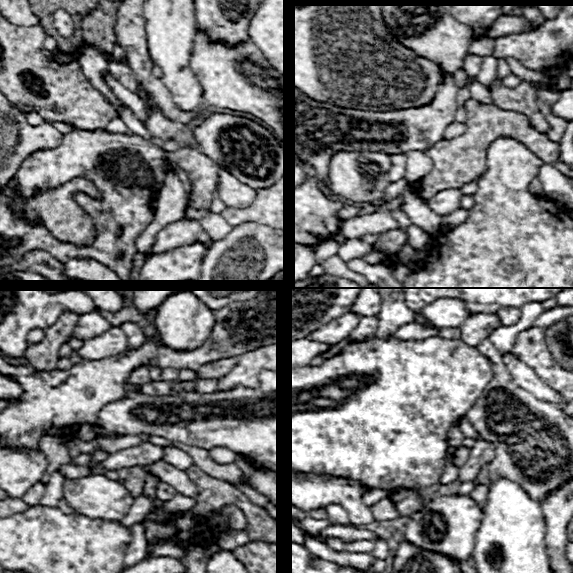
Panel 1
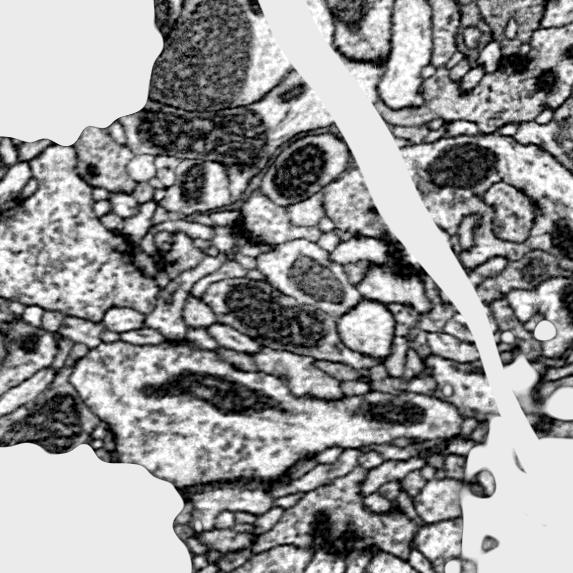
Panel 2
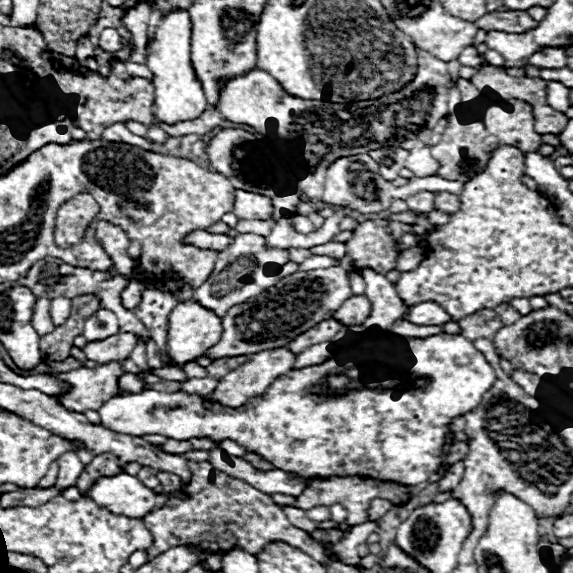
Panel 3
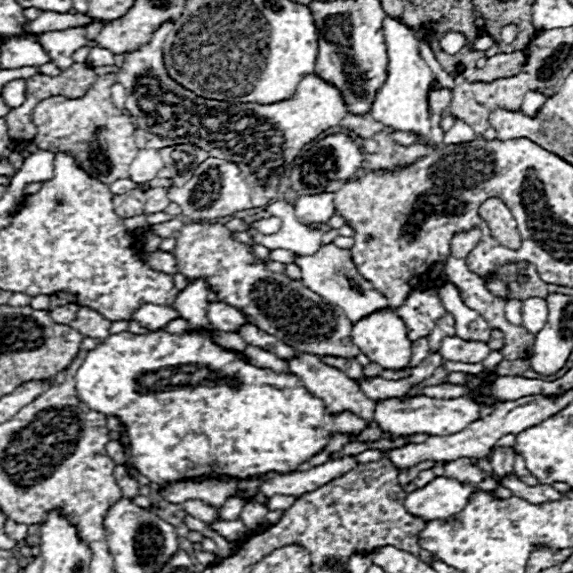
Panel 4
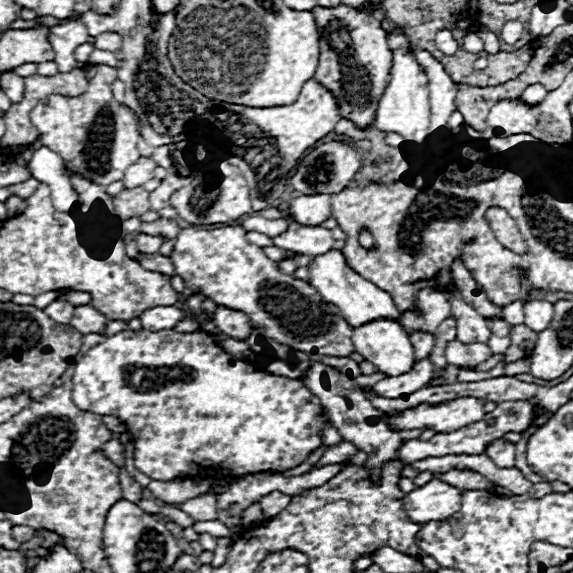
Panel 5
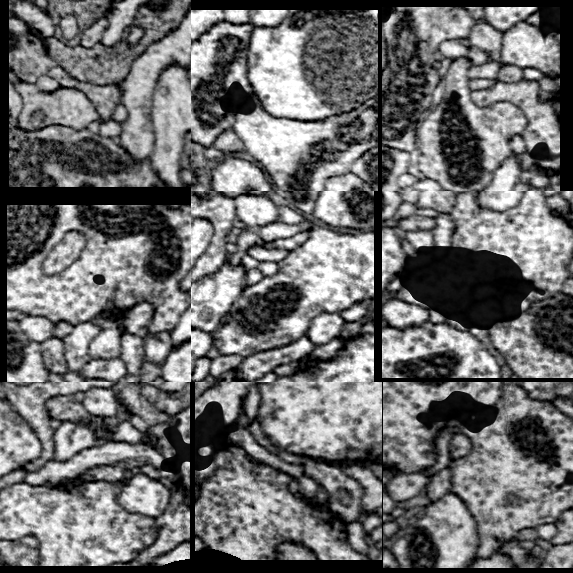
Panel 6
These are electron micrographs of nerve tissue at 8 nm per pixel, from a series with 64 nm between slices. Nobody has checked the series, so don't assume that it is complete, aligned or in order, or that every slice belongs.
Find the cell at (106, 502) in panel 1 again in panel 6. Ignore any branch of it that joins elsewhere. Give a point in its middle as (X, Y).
(143, 495)

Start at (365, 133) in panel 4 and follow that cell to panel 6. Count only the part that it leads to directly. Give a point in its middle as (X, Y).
(228, 142)

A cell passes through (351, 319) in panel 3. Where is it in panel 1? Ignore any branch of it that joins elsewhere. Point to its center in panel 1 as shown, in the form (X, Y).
(368, 305)

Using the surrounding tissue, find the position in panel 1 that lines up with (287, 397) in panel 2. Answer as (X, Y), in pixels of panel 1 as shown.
(262, 396)

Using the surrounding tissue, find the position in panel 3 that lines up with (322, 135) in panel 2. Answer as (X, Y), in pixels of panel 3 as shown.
(230, 126)

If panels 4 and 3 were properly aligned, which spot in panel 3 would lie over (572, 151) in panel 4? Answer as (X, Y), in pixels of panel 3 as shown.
(0, 151)

